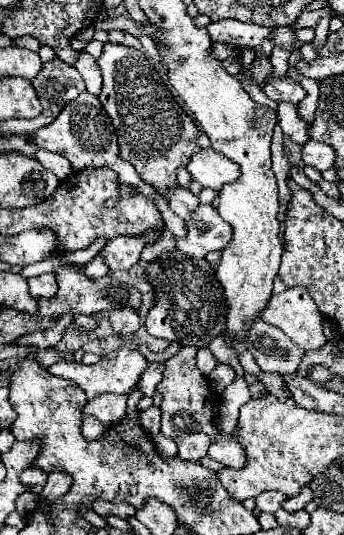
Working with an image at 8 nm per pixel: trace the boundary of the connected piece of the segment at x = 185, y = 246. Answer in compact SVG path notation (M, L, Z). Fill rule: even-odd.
M199 206L187 222L187 238L177 240L177 250L189 258L205 258L209 252L223 250L233 238L231 226L221 220L213 206Z

